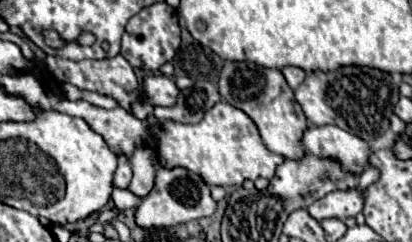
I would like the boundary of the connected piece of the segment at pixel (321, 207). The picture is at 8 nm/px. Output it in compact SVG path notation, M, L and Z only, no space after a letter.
M339 190L339 192L331 192L323 198L319 198L317 202L313 202L307 212L315 218L315 220L325 220L325 218L339 218L339 220L347 220L349 216L357 216L363 208L363 196L361 192L355 190Z

